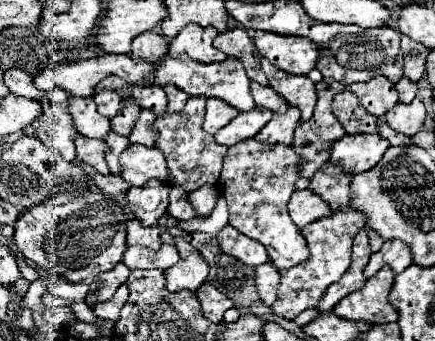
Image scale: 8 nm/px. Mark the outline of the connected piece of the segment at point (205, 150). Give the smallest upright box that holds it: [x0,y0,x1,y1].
[154,97,226,193]

